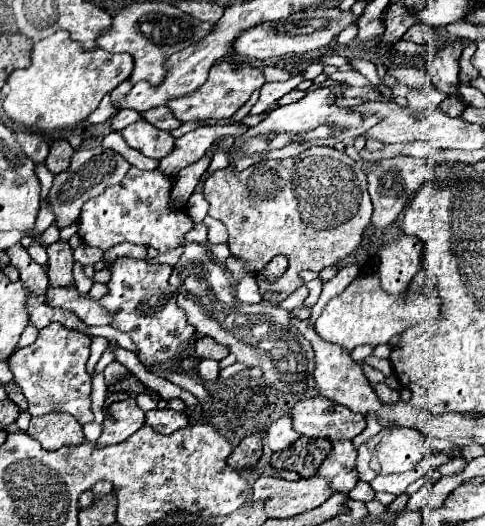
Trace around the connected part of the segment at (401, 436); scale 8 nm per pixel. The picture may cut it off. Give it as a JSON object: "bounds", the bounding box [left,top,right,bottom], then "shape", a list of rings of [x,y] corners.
{"bounds":[356,429,430,481],"shape":[[[382,429],[376,437],[368,439],[360,449],[358,449],[358,459],[356,459],[356,471],[360,481],[372,481],[378,475],[388,475],[388,473],[402,473],[412,469],[426,453],[430,447],[426,445],[426,437],[420,431],[414,429]]]}

